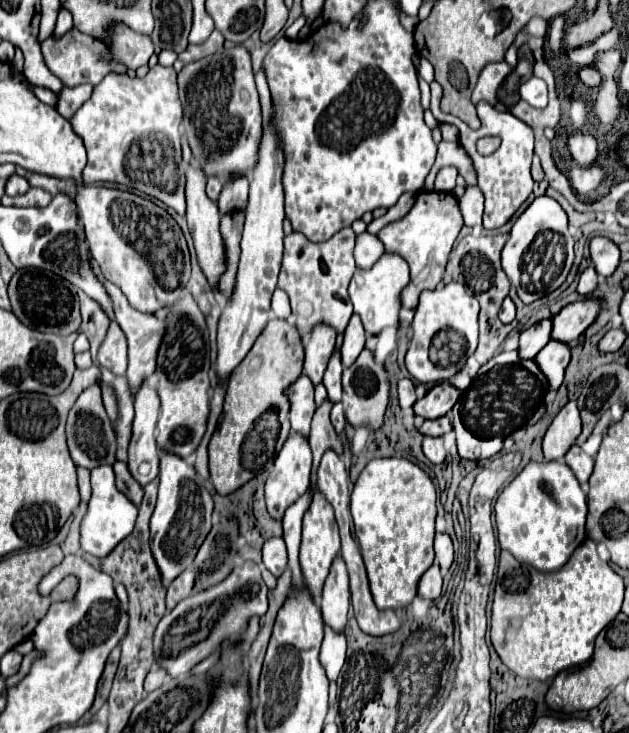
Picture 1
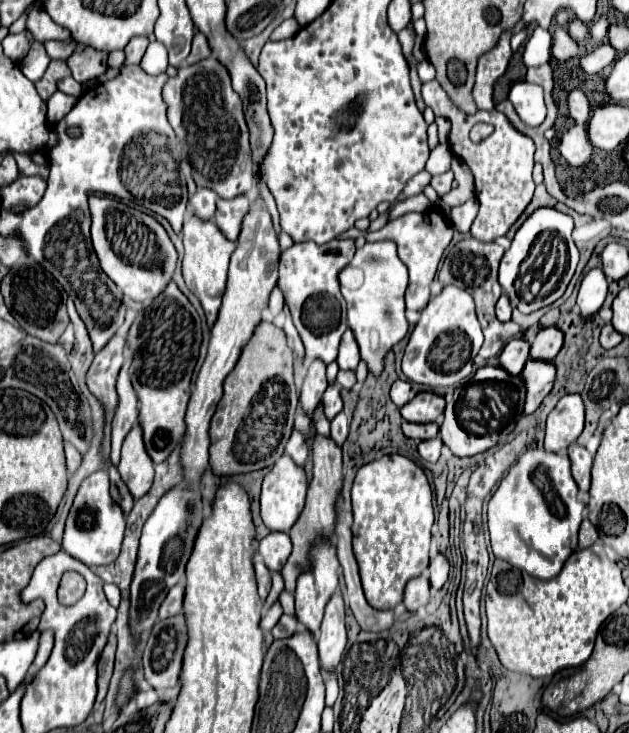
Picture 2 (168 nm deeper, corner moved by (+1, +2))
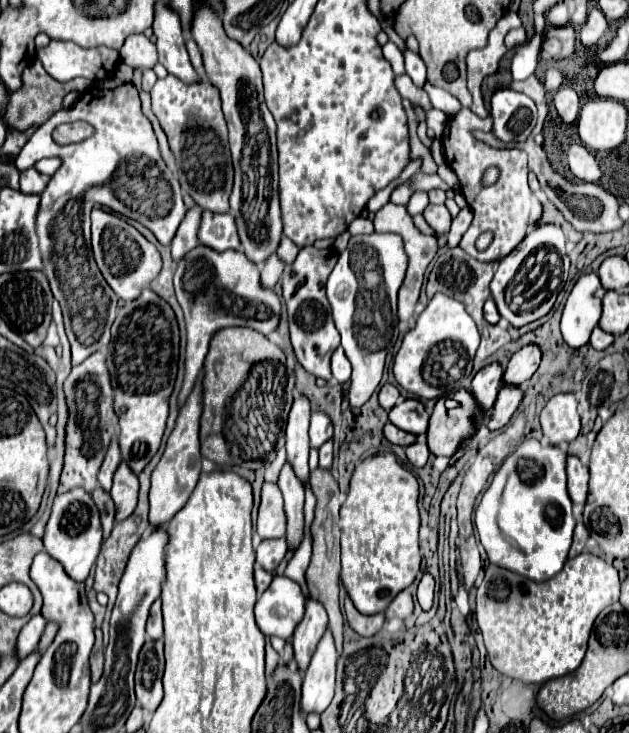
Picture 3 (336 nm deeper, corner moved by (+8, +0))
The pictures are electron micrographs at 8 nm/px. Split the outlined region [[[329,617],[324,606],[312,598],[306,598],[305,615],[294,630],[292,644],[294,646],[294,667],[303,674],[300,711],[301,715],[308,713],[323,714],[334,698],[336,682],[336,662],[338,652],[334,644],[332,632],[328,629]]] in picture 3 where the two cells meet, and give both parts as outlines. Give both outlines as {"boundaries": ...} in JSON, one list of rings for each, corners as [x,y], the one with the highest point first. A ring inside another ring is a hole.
{"boundaries":[[[[306,598],[305,615],[294,630],[292,644],[294,646],[294,667],[301,674],[309,667],[310,660],[314,656],[318,643],[328,630],[329,617],[324,606],[312,598]]],[[[328,629],[320,643],[318,643],[308,669],[305,671],[305,674],[303,674],[300,699],[301,715],[307,716],[308,713],[323,714],[324,710],[331,704],[335,696],[336,662],[338,657],[332,632]]]]}

